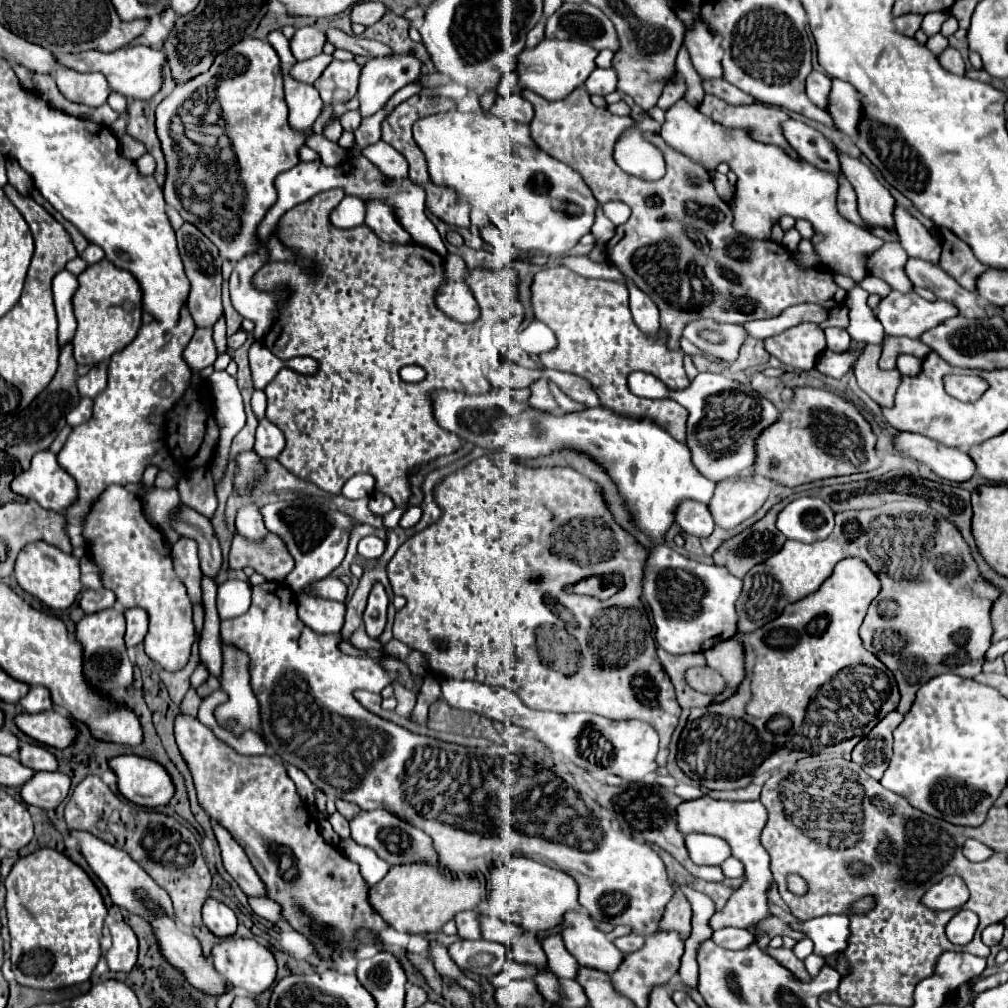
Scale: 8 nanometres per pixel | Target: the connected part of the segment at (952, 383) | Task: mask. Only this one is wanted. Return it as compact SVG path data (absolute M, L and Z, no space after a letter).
M946 375L943 378L944 388L951 397L959 401L973 403L987 391L987 381L974 375Z

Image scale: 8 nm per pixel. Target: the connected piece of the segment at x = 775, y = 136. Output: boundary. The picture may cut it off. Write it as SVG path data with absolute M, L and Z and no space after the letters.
M705 95L699 111L705 113L705 117L713 119L715 123L721 123L727 129L745 129L755 141L763 143L777 143L785 147L791 155L797 155L785 141L781 133L781 121L785 121L789 115L777 107L753 103L753 105L729 105L723 99L715 95Z

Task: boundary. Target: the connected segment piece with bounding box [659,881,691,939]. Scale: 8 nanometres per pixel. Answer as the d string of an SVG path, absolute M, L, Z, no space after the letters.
M673 881L673 889L675 889L675 895L665 907L665 915L659 923L659 929L677 929L681 937L687 939L691 929L691 905L683 895L683 891L679 889L677 881Z

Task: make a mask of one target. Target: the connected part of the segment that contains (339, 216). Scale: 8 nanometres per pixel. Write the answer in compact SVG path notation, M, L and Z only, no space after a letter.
M345 195L343 201L333 209L331 221L339 229L351 229L361 225L365 221L365 201L359 197Z

